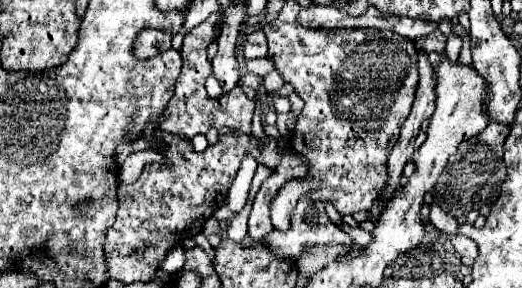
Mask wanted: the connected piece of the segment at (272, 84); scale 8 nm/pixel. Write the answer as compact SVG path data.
M271 71L269 75L263 77L263 87L267 89L267 93L275 93L275 91L279 91L281 85L285 85L285 81L283 81L283 77L281 77L279 71Z

